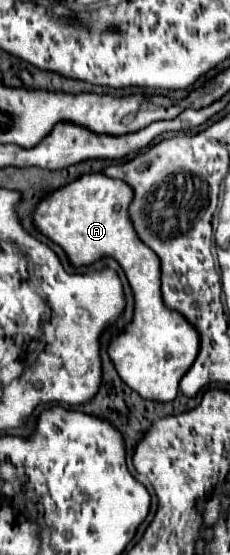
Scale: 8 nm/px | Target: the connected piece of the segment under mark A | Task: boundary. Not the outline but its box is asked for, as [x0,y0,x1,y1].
[34,172,200,402]

